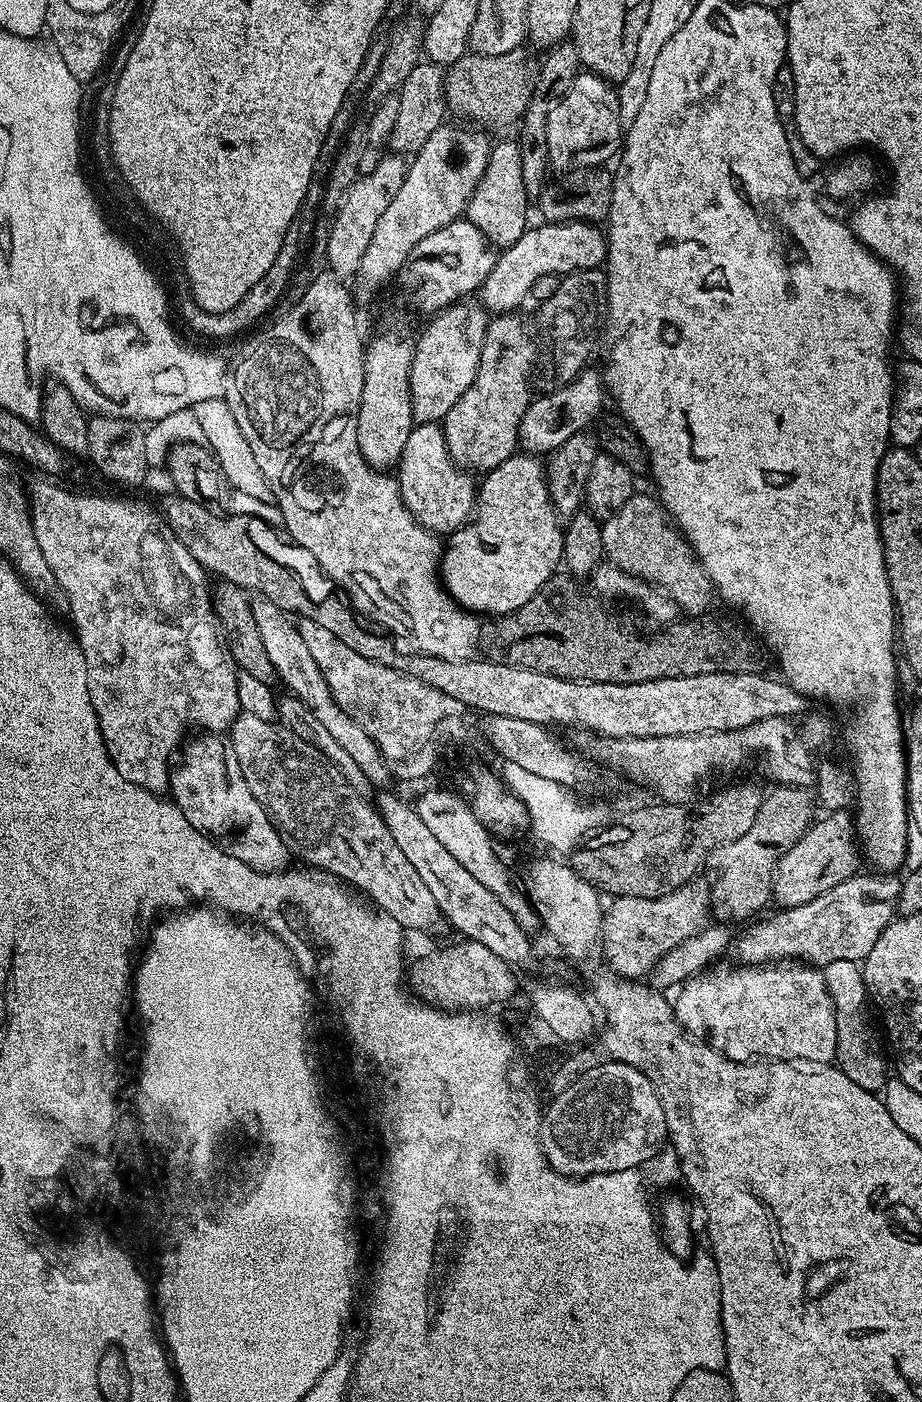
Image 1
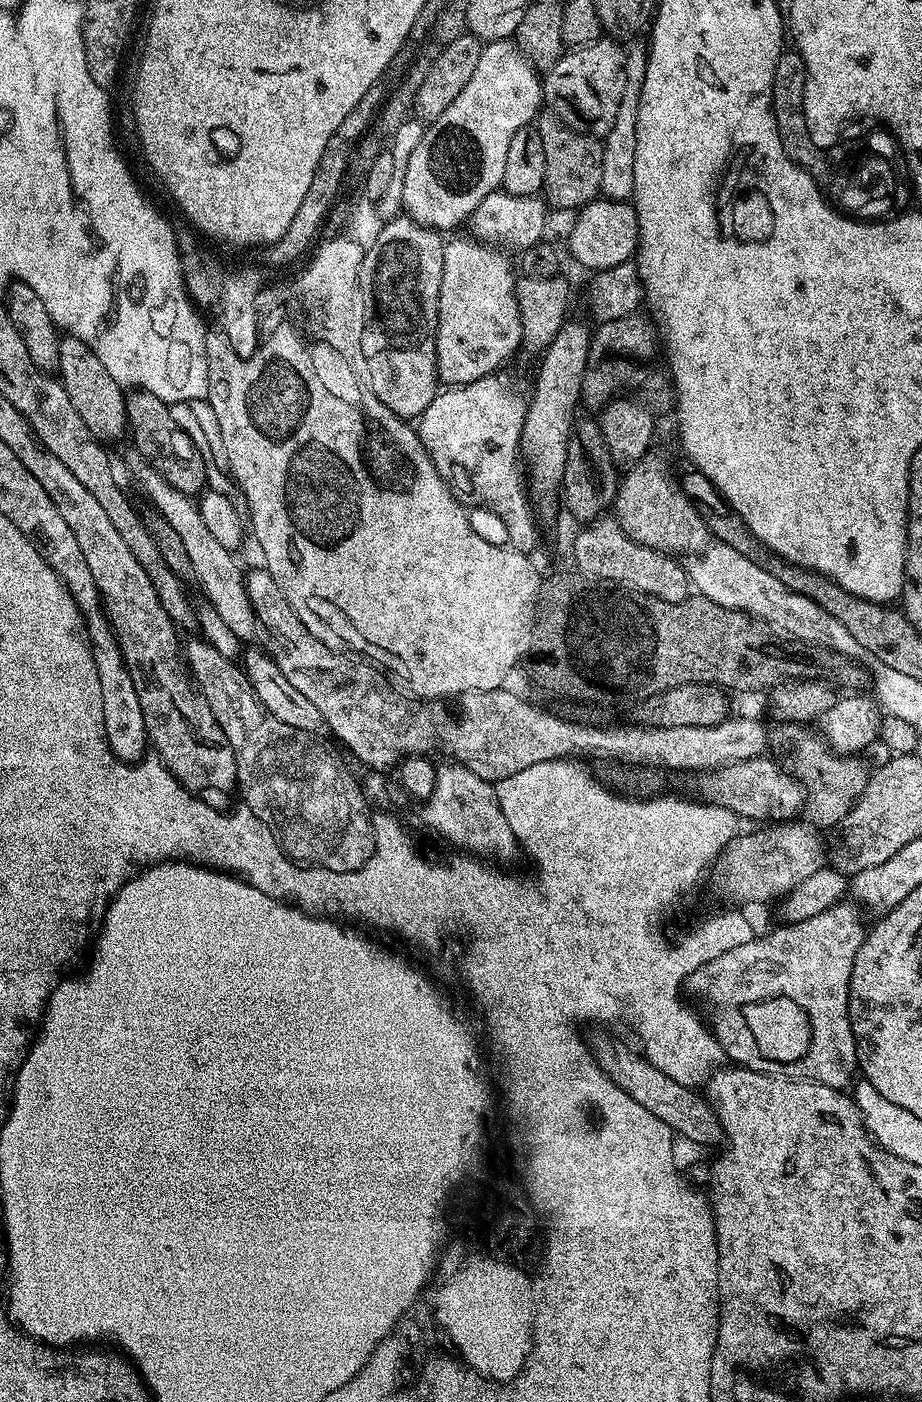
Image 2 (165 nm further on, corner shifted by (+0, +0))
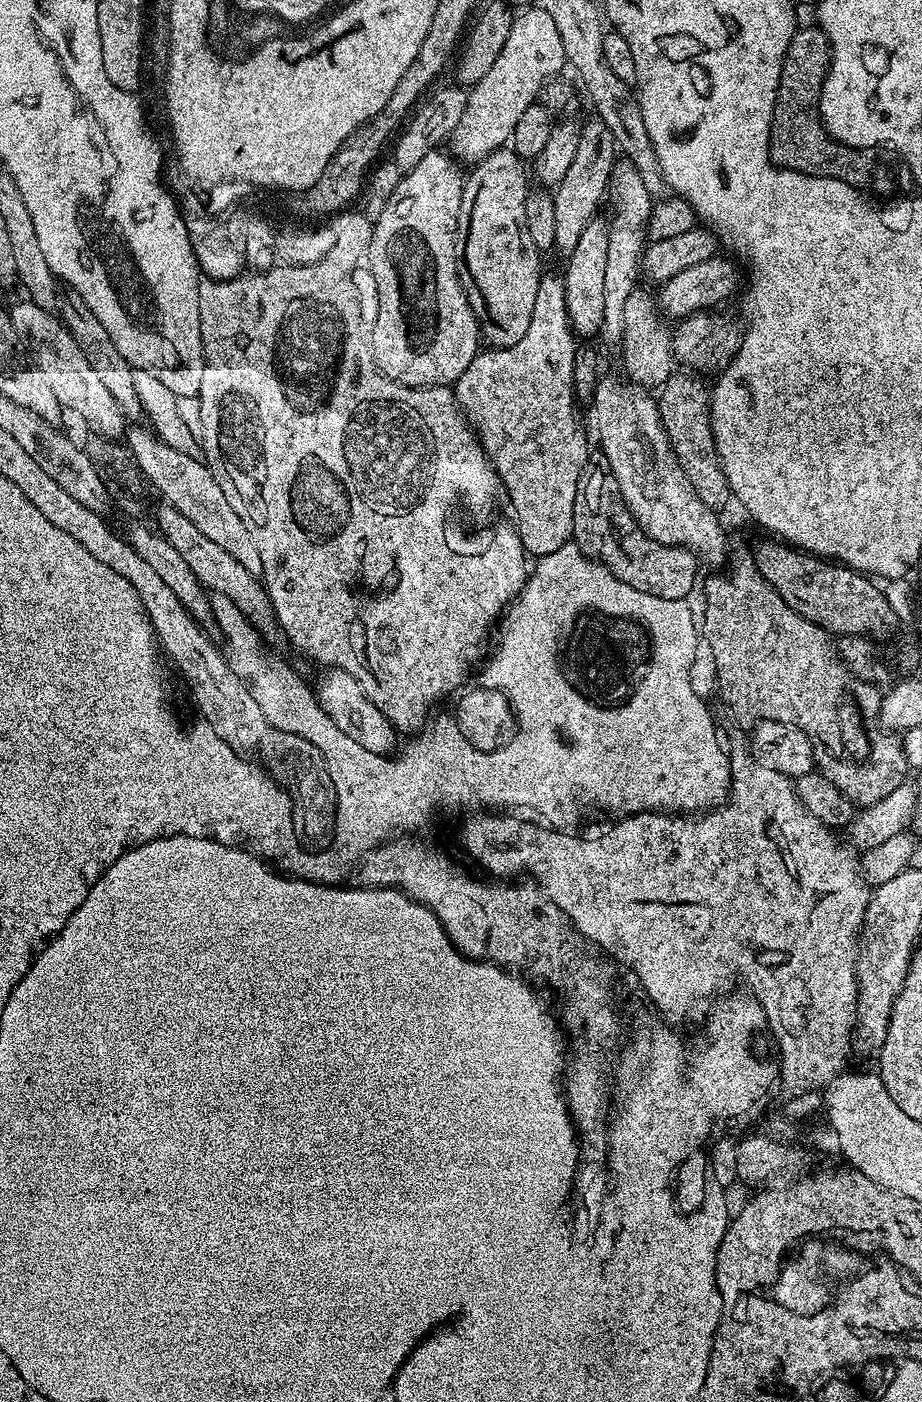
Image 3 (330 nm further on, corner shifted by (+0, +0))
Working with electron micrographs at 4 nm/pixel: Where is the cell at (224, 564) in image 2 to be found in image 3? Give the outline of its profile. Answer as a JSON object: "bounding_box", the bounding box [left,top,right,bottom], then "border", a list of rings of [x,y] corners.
{"bounding_box":[10,299,128,439],"border":[[[21,299],[21,304],[11,305],[10,315],[14,330],[21,338],[26,338],[26,347],[38,370],[42,370],[50,390],[58,397],[60,406],[65,411],[72,411],[84,419],[91,433],[119,439],[125,435],[128,420],[117,402],[111,397],[110,390],[103,385],[99,375],[91,369],[90,362],[83,357],[82,350],[75,342],[74,336],[66,330],[55,311],[32,303],[31,300]]]}

